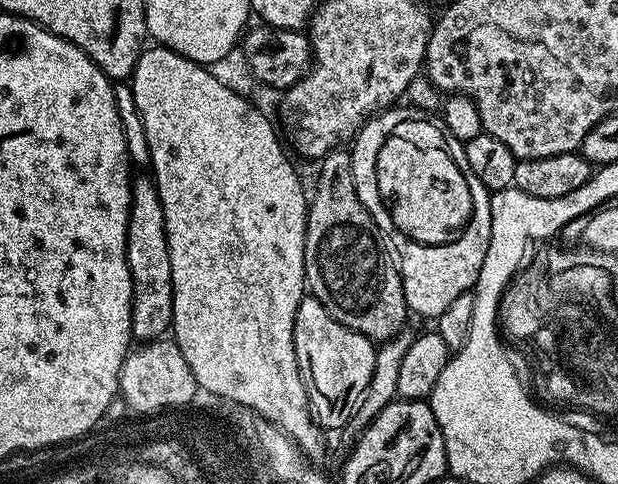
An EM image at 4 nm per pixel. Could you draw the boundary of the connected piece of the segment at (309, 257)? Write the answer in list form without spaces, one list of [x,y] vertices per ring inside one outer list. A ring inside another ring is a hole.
[[[347,148],[329,151],[319,164],[318,187],[307,210],[305,235],[305,275],[311,296],[318,299],[336,321],[346,328],[383,343],[403,330],[408,308],[403,293],[402,276],[374,219],[355,193],[351,155]]]

